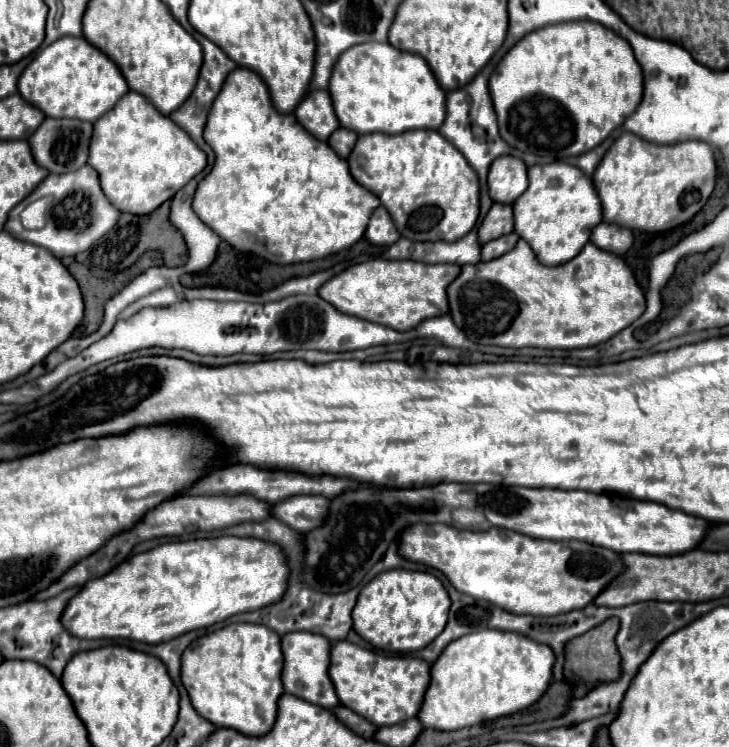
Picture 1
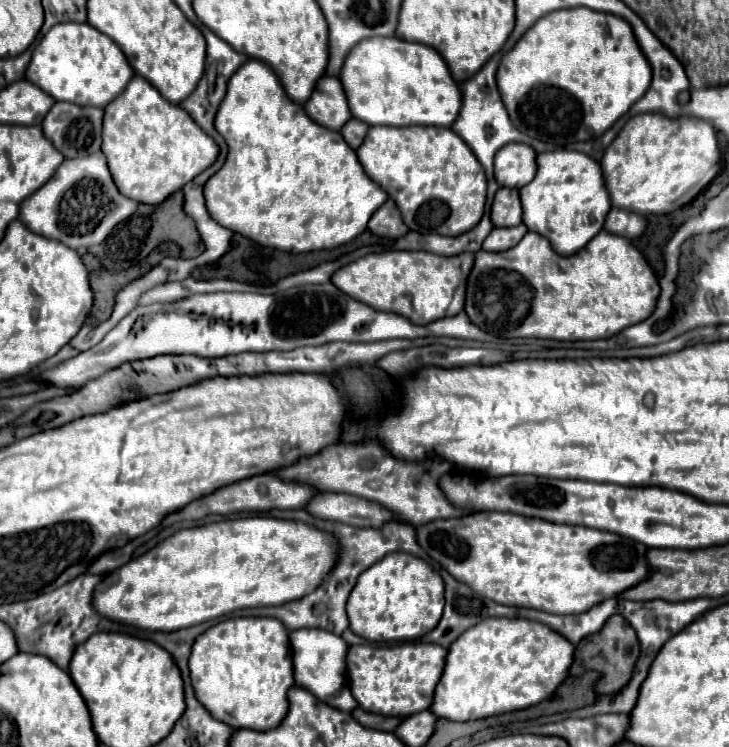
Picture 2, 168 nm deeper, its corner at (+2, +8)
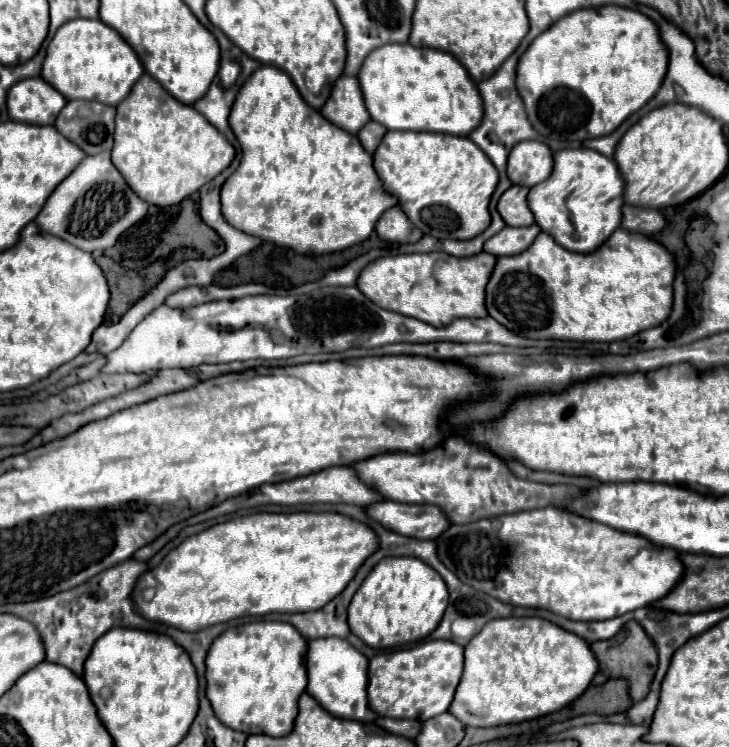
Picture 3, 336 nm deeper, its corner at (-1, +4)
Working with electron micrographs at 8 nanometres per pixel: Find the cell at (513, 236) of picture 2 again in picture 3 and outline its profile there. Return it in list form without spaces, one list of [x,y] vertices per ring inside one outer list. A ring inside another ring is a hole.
[[[536,224],[526,226],[526,228],[506,226],[502,232],[492,236],[484,244],[484,250],[494,256],[514,256],[514,254],[524,252],[532,244],[532,240],[538,236],[538,232],[540,228],[536,228]]]

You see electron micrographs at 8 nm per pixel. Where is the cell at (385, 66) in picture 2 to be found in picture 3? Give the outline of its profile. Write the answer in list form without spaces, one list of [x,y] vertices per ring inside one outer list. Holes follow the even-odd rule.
[[[384,44],[368,54],[368,60],[364,60],[360,68],[358,82],[370,118],[384,124],[388,130],[424,130],[468,136],[482,118],[482,102],[476,84],[470,80],[468,72],[464,72],[464,66],[454,56],[448,56],[448,52],[416,48],[412,44]]]

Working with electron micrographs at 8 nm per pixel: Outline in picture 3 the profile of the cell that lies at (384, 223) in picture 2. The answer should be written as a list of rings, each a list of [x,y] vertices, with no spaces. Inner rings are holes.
[[[394,206],[382,214],[382,218],[376,224],[376,234],[386,242],[418,242],[422,238],[422,232],[406,218],[406,214],[400,210],[400,206]]]

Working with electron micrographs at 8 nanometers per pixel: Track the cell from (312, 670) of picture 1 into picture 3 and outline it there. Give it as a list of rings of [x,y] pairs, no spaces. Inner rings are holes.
[[[316,638],[308,640],[306,652],[308,686],[306,692],[312,694],[328,712],[340,718],[374,722],[378,716],[368,708],[366,686],[368,686],[368,658],[360,654],[352,644],[342,638]]]

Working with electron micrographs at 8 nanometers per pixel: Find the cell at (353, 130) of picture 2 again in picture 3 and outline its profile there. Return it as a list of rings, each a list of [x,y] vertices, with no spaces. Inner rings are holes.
[[[370,120],[356,136],[358,136],[360,144],[364,146],[364,150],[366,150],[368,154],[374,154],[376,146],[380,144],[380,140],[382,140],[384,134],[386,134],[386,128],[384,128],[382,124],[376,124],[376,122]]]

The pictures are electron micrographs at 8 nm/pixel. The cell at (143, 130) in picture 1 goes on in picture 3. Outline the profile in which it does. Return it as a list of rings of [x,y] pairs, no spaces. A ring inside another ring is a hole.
[[[148,74],[116,106],[112,164],[148,204],[164,208],[182,202],[228,168],[232,160],[234,146],[200,112],[174,100]]]

